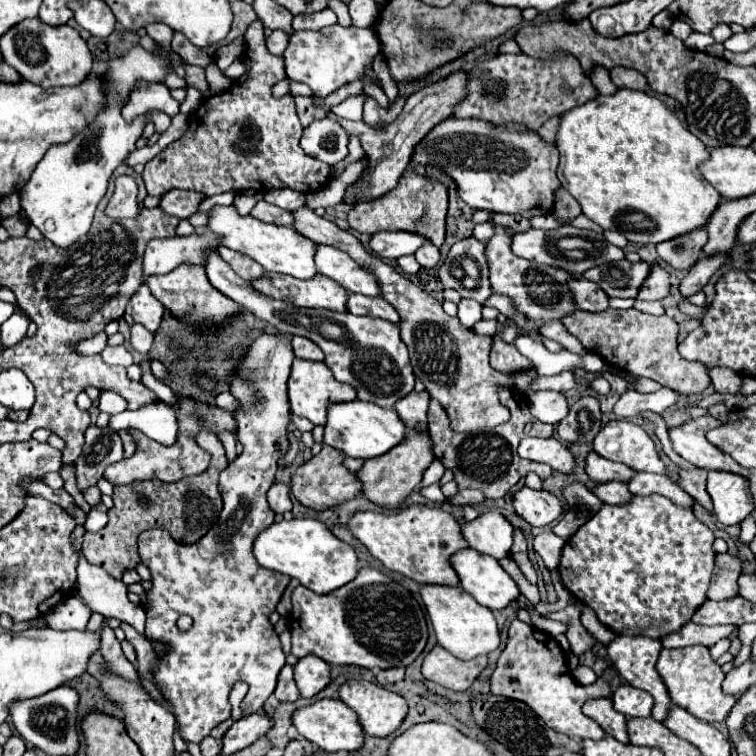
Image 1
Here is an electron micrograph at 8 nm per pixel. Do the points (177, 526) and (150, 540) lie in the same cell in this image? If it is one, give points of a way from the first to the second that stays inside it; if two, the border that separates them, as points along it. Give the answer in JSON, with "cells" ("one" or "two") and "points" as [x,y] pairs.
{"cells":"two","points":[[142,564],[143,561],[138,552],[138,540],[141,533],[145,531],[163,528],[175,538],[175,541],[184,544],[198,543],[203,537]]}

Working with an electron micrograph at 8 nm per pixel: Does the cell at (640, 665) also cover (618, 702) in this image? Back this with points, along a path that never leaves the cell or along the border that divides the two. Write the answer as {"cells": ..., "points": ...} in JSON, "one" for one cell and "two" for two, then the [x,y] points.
{"cells":"two","points":[[624,682],[637,689],[647,691],[647,693],[653,696],[654,707],[652,716]]}

